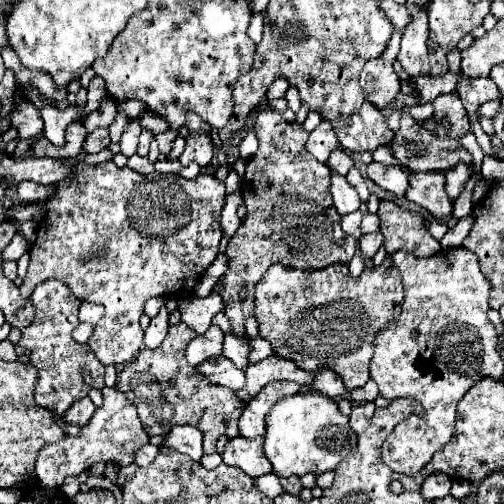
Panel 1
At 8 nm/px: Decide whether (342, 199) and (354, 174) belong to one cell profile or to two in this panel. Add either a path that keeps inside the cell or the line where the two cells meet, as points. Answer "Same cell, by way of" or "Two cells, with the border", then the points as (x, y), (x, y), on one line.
Two cells, with the border (345, 176), (347, 182), (349, 182), (349, 184), (357, 191), (357, 194), (359, 195), (359, 198), (361, 199), (362, 203)

